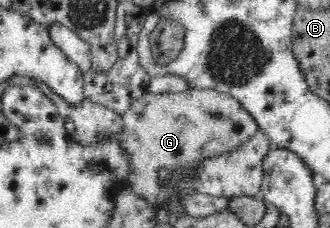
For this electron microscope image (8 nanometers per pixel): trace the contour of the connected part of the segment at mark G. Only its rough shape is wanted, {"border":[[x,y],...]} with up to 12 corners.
{"border":[[144,91],[122,113],[128,186],[154,205],[164,167],[259,129],[232,94]]}

